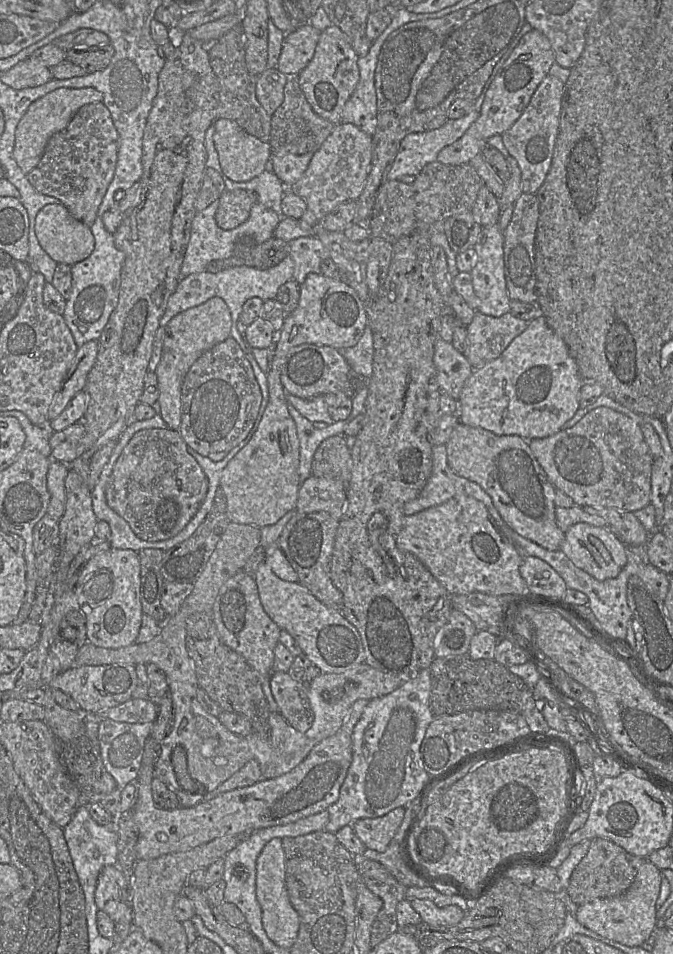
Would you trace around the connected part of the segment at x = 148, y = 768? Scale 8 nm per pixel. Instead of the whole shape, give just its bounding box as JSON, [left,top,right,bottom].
[132,700,369,859]

